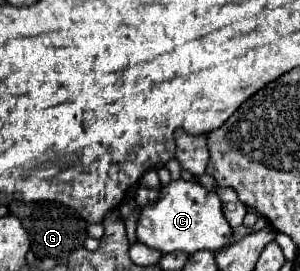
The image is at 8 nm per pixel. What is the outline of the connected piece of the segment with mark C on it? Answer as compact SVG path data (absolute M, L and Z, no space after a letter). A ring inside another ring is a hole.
M179 179L163 187L155 203L149 203L145 209L141 209L137 221L137 239L163 255L173 251L183 251L191 255L203 249L217 253L229 247L229 243L233 241L233 227L223 215L217 193L209 193L195 181Z

